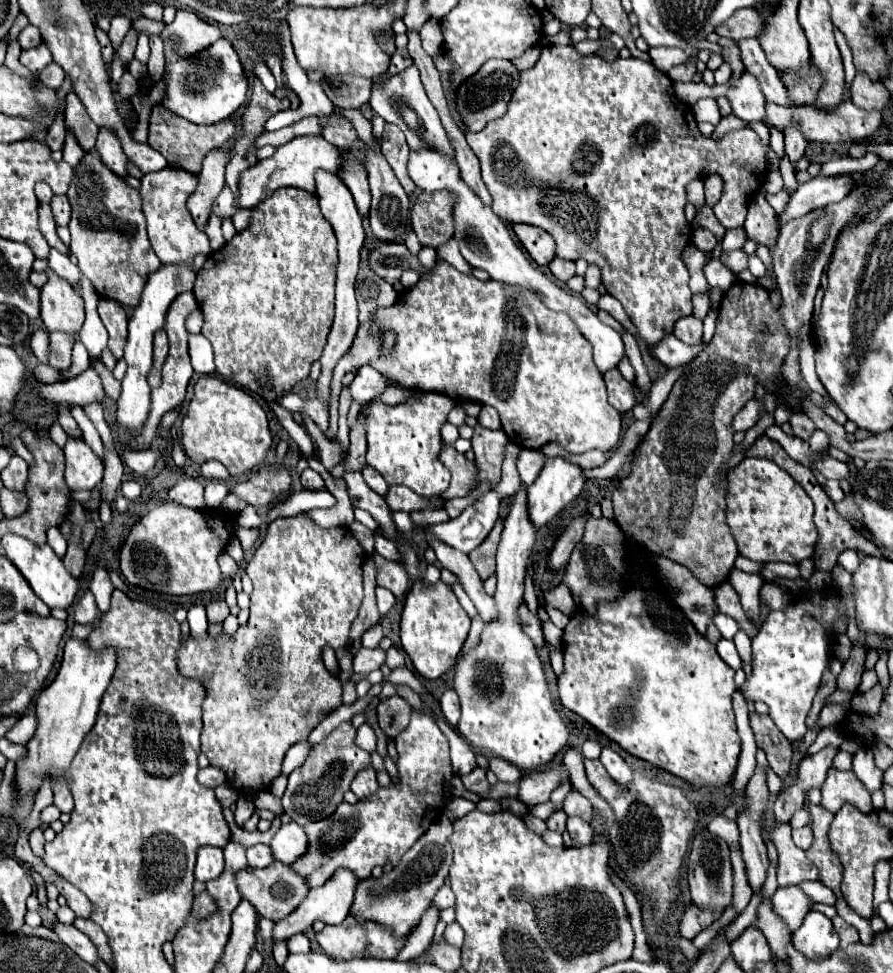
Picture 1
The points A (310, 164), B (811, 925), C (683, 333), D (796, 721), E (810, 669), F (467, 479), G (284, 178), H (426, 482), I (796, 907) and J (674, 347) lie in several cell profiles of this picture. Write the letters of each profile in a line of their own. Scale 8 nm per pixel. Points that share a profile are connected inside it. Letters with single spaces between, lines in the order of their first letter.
A G
B
C
D E
F
H
I
J

